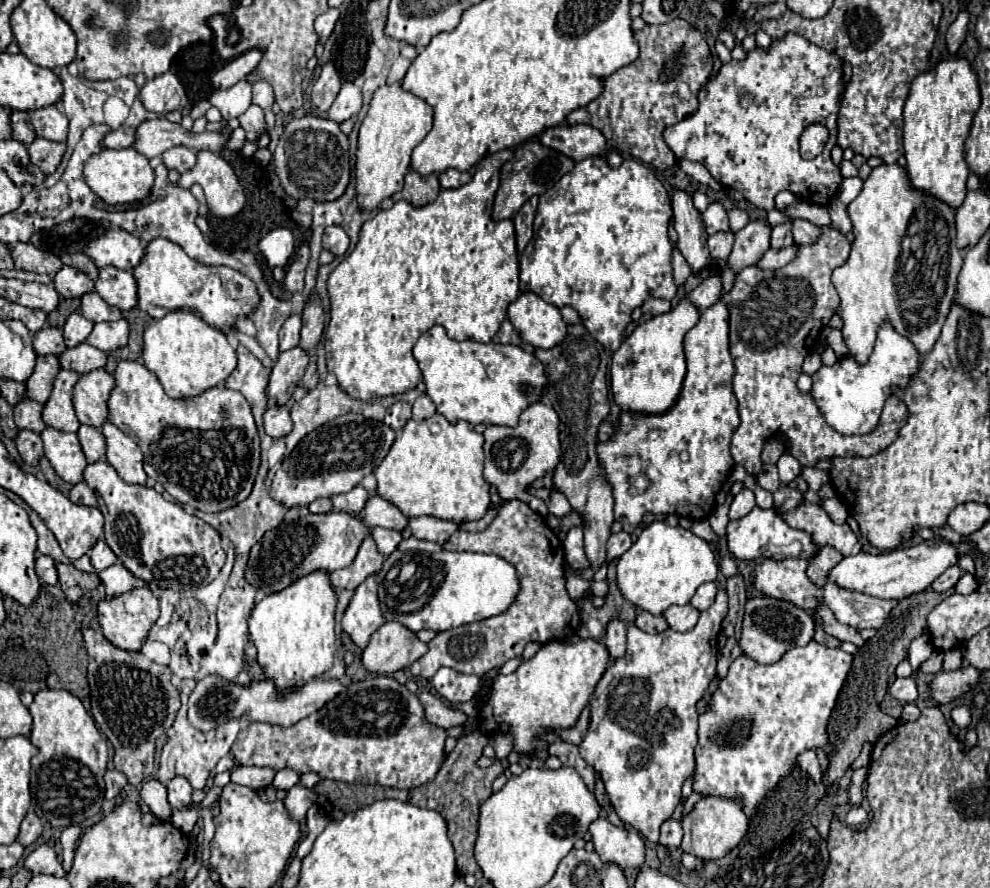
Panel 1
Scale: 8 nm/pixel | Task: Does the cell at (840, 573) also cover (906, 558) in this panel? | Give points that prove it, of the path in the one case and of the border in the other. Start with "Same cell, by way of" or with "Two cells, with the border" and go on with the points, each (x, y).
Same cell, by way of (875, 576), (904, 564)

